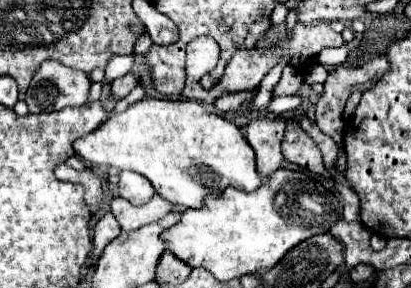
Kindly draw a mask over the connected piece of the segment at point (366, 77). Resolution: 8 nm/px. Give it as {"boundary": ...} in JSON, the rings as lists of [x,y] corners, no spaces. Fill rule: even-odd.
{"boundary":[[[379,55],[379,57],[373,57],[369,63],[365,63],[363,67],[349,67],[349,65],[339,65],[335,67],[327,81],[323,83],[323,95],[319,97],[319,103],[315,105],[315,121],[317,121],[317,127],[327,133],[329,137],[333,137],[339,145],[343,141],[343,135],[345,135],[345,121],[343,121],[343,107],[345,107],[345,101],[347,97],[351,95],[351,91],[357,87],[361,91],[367,91],[373,83],[377,83],[385,73],[390,69],[389,59],[385,55]]]}

